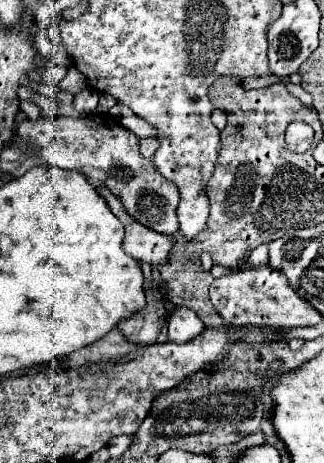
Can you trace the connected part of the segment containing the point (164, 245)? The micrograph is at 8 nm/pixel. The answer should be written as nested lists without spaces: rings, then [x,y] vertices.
[[[99,186],[97,190],[105,198],[105,202],[109,204],[111,212],[125,226],[123,250],[139,262],[165,264],[169,260],[169,254],[171,254],[171,248],[173,248],[173,236],[159,234],[159,232],[153,232],[153,230],[141,226],[139,222],[129,218],[129,214],[125,214],[125,208],[119,204],[121,200],[117,196],[109,194],[109,190],[105,190],[105,186]]]

